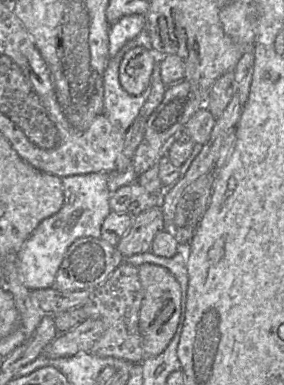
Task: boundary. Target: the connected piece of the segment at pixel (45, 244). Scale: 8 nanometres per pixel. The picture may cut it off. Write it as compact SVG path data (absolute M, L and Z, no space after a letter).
M88 173L61 178L64 197L62 208L40 222L18 254L19 272L26 287L31 290L54 287L56 274L68 247L81 237L100 238L101 225L112 211L107 186L109 173Z

